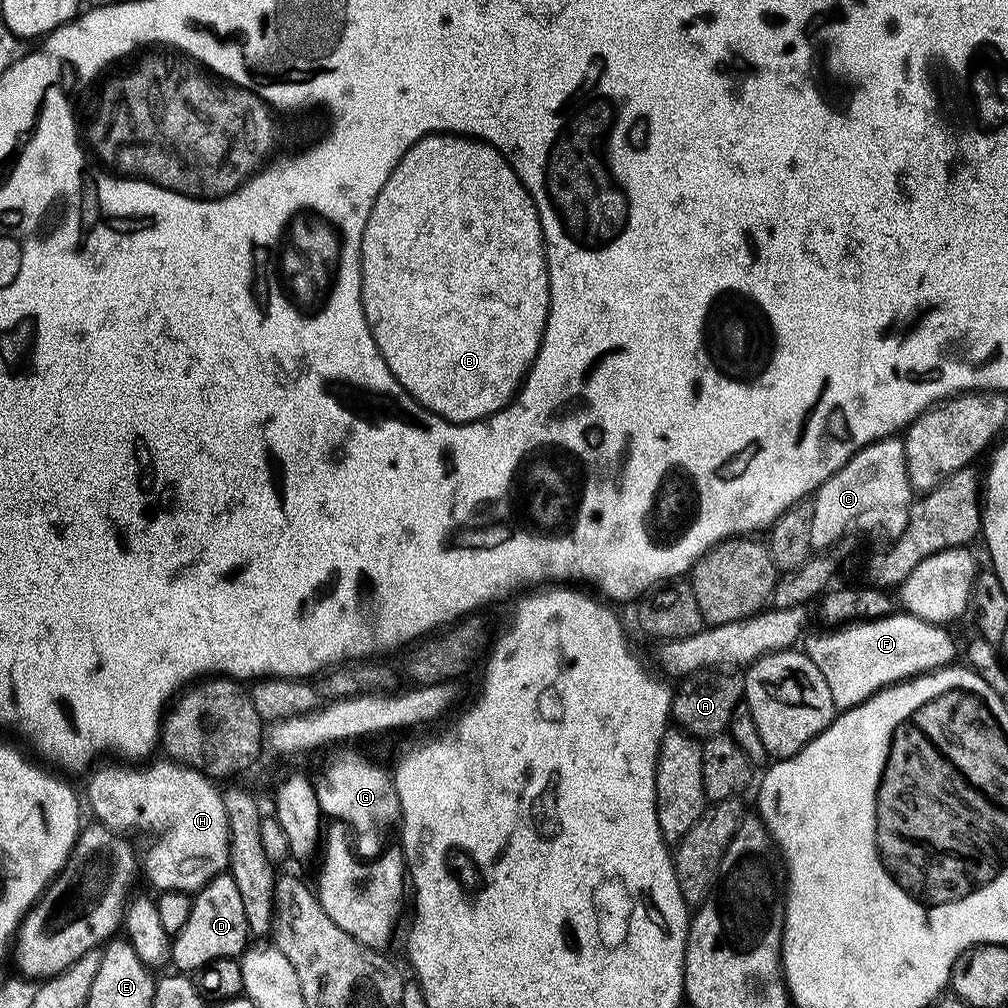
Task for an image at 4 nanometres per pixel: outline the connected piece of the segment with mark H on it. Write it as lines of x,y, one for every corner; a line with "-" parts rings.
171,758
163,759
139,766
116,762
120,764
93,767
87,773
86,804
92,807
96,815
93,817
113,832
128,834
131,828
136,832
157,832
156,841
142,852
143,879
145,876
161,893
195,894
228,866
228,815
224,797
209,777

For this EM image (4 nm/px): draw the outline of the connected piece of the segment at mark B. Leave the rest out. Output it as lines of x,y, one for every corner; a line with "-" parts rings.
434,132
430,136
422,137
394,166
390,178
386,178
386,186
378,190
378,198
374,198
374,206
370,210
370,218
366,218
366,230
362,230
362,250
360,251
360,297
362,298
362,310
366,314
366,322
370,326
370,334
374,334
374,342
386,362
390,366
390,374
398,378
398,382
404,391
419,402
426,410
430,410
434,415
441,416
451,424
473,424
475,420
484,420
488,416
494,415
507,405
511,404
516,393
519,392
524,378
527,376
532,364
536,361
536,355
540,349
540,343
546,330
548,321
548,303
550,302
550,290
548,289
548,255
544,253
544,231
540,225
540,215
536,209
536,203
532,200
532,195
526,190
526,186
520,181
520,175
510,166
510,162
503,156
493,144
488,144
485,140
478,140
471,136
457,136
451,132

